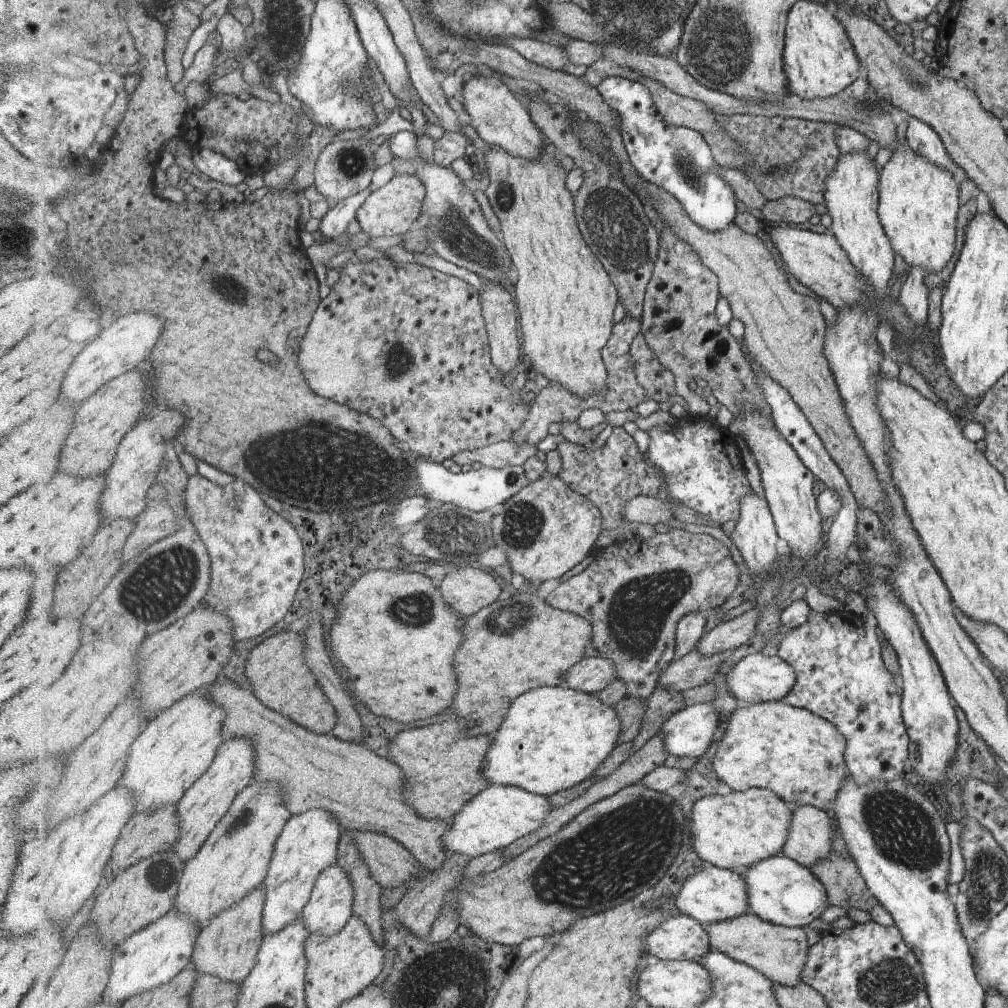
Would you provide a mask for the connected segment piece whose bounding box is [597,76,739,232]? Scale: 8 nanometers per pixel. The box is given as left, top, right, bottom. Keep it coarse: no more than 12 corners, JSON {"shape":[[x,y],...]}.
{"shape":[[645,84],[597,88],[630,162],[707,232],[739,213],[703,134],[669,126]]}

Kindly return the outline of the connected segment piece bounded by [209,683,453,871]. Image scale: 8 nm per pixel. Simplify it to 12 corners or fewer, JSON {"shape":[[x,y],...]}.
{"shape":[[209,690],[226,739],[255,746],[293,815],[386,834],[429,870],[452,821],[405,802],[404,766],[315,734],[253,696]]}

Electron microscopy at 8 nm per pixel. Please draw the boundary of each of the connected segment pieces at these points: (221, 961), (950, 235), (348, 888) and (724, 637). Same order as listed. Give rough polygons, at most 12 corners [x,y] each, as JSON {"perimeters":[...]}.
{"perimeters":[[[260,885],[199,934],[191,963],[244,982],[264,942]],[[907,146],[880,169],[879,216],[905,264],[955,248],[957,180]],[[340,863],[317,878],[301,915],[333,936],[352,918],[355,886]],[[755,606],[710,626],[696,649],[701,654],[737,650],[757,633]]]}

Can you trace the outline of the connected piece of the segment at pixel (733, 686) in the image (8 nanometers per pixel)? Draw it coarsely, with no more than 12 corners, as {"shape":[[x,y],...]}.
{"shape":[[778,654],[747,655],[728,691],[752,703],[783,701],[797,684]]}

